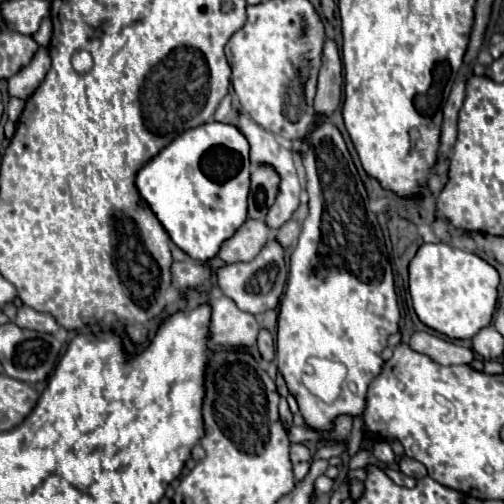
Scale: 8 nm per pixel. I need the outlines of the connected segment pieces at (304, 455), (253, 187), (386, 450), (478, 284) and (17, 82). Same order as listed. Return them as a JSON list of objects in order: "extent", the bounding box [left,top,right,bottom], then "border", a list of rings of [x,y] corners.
[{"extent":[290,445,310,463],"border":[[[292,445],[290,447],[290,461],[292,463],[300,463],[300,461],[308,461],[310,459],[310,451],[304,445]]]},{"extent":[248,165,280,219],"border":[[[254,165],[250,179],[250,197],[248,197],[248,215],[262,219],[264,213],[272,207],[278,195],[280,177],[272,165]]]},{"extent":[372,441,394,463],"border":[[[376,441],[374,447],[372,447],[376,459],[380,459],[382,463],[392,463],[394,461],[394,451],[392,447],[388,445],[388,441]]]},{"extent":[410,243,498,339],"border":[[[424,243],[410,261],[410,295],[418,319],[430,329],[444,333],[450,339],[472,339],[482,327],[490,325],[498,299],[498,271],[476,253],[452,247],[448,243]]]},{"extent":[8,47,50,99],"border":[[[40,47],[38,53],[34,55],[32,63],[8,79],[10,95],[18,97],[18,99],[28,99],[34,93],[34,89],[42,83],[46,71],[48,71],[48,65],[50,65],[48,49]]]}]

